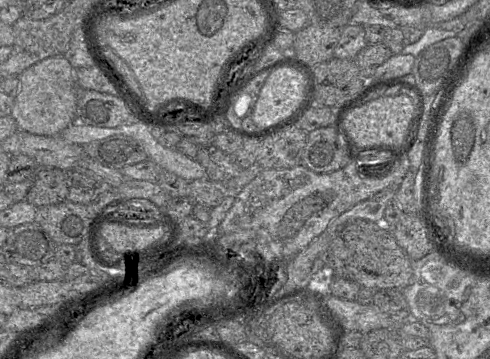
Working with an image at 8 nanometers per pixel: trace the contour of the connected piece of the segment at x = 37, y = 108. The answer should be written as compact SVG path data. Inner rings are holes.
M64 57L44 58L26 68L19 76L19 91L10 116L19 129L32 134L58 136L76 118L79 91L75 70Z

